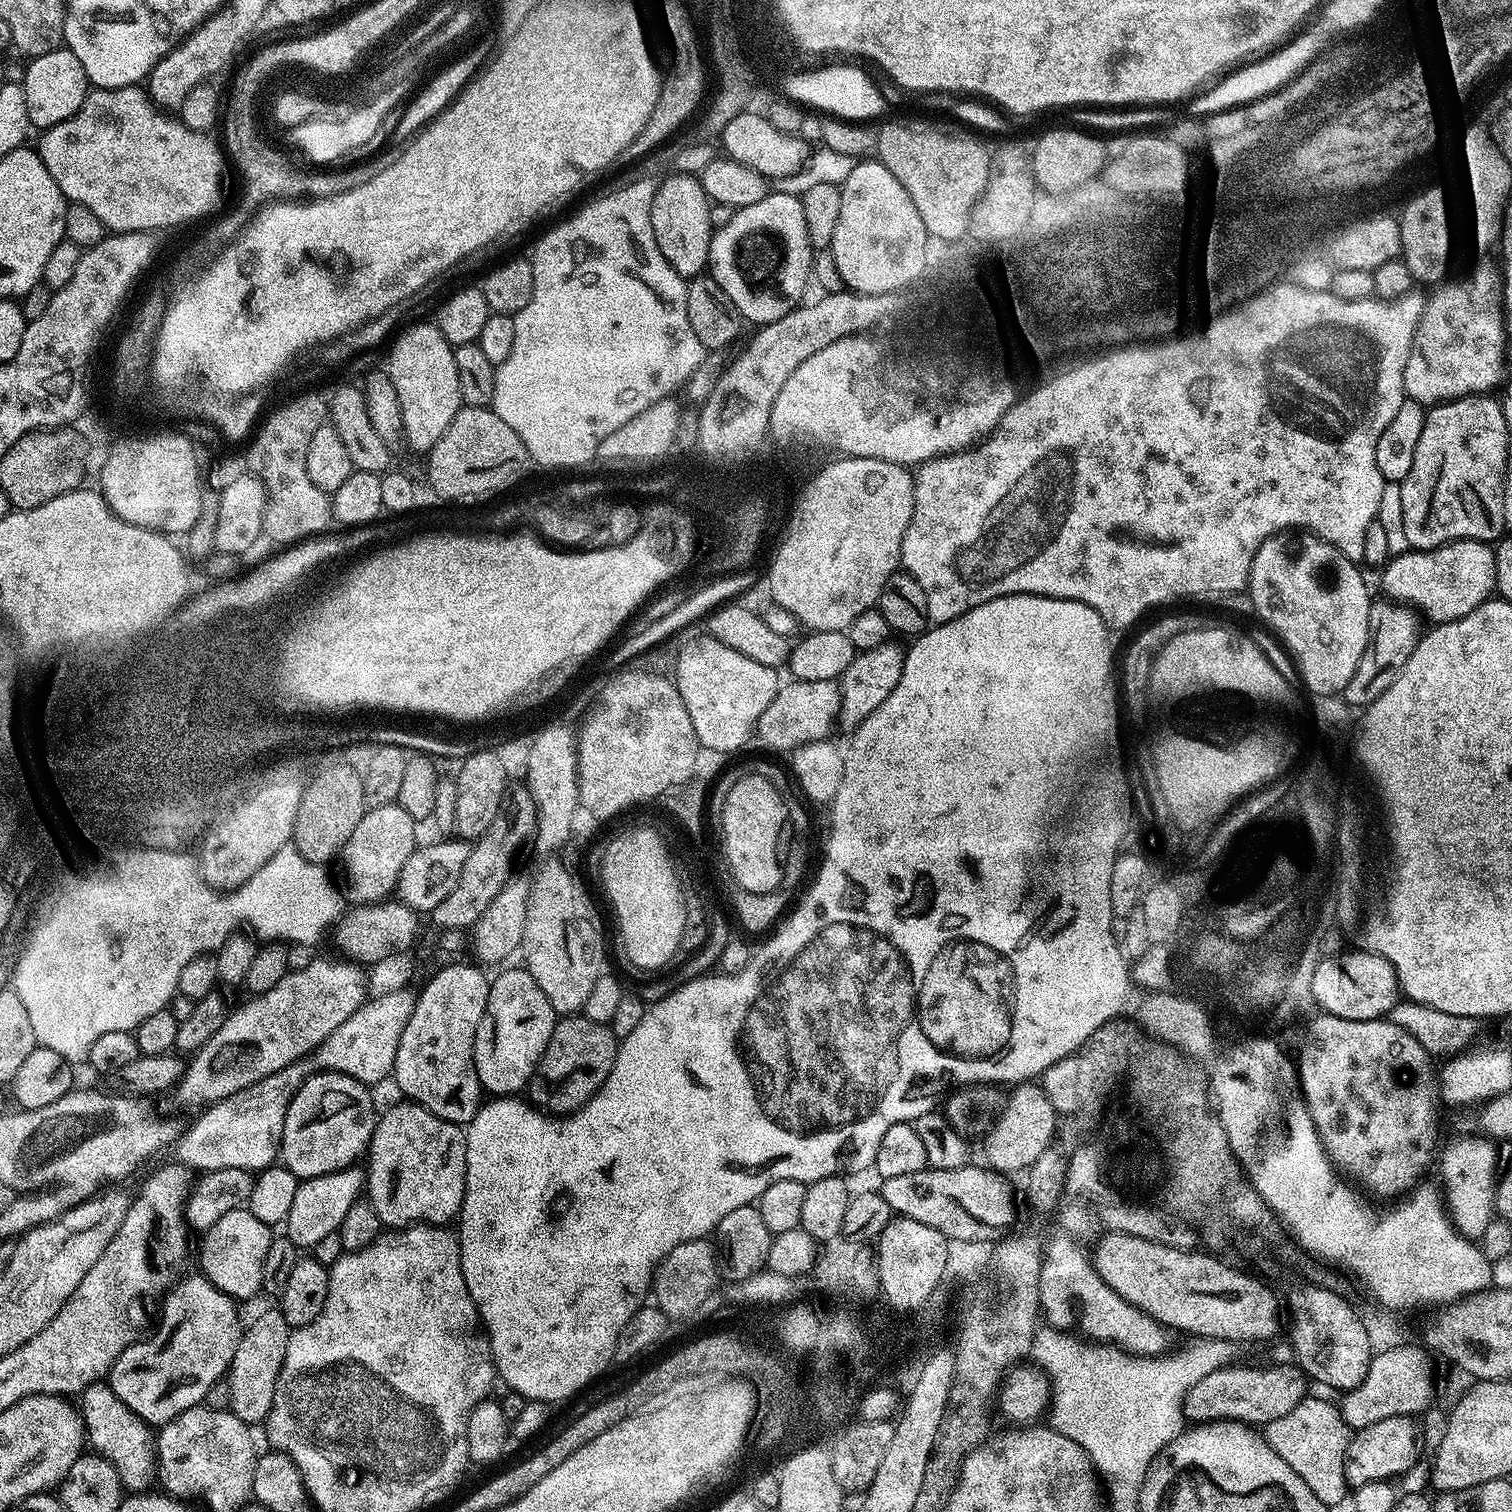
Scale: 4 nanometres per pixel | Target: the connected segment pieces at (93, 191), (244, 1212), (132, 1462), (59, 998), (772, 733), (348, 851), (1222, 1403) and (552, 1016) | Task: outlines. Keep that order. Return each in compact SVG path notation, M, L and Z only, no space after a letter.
M143 87L92 88L78 112L75 112L70 118L66 118L62 122L58 122L53 128L47 129L41 136L44 137L41 138L40 144L38 143L40 157L46 166L46 170L50 170L50 178L54 178L54 182L58 182L65 200L86 206L86 210L91 210L94 214L98 214L98 218L102 218L104 227L109 233L155 233L156 228L176 228L179 224L188 224L191 220L200 220L203 216L210 215L215 210L216 203L220 200L220 175L224 172L224 162L226 164L226 156L221 145L219 143L216 145L207 131L191 129L181 119L154 104L149 97L149 93Z
M241 1206L222 1214L214 1226L203 1233L200 1244L199 1271L227 1296L237 1302L248 1300L263 1289L262 1266L266 1266L266 1250L270 1250L274 1232L266 1222L258 1222L247 1207Z
M107 1382L86 1386L78 1396L78 1411L84 1418L86 1440L97 1453L114 1466L120 1483L132 1494L144 1494L154 1484L156 1441L154 1432L144 1419L130 1410L114 1394Z
M289 846L278 850L254 878L250 878L241 888L235 888L230 892L221 894L217 889L210 887L200 873L200 866L195 855L187 852L167 852L162 849L147 849L139 853L141 856L137 860L132 860L128 864L128 873L125 876L109 874L105 881L95 882L92 886L87 886L86 890L80 891L74 898L64 902L55 916L47 920L46 926L39 932L32 932L30 939L20 955L20 960L15 963L14 987L18 998L22 998L22 1006L26 1006L26 1014L30 1014L30 1022L34 1025L36 1043L41 1048L54 1050L54 1054L62 1054L70 1062L87 1061L90 1046L102 1038L102 1034L110 1034L110 1030L122 1030L132 1032L150 1014L158 1014L158 1010L169 1007L173 996L178 992L178 974L182 974L182 966L190 962L190 958L203 954L215 953L226 942L226 938L237 931L240 924L248 923L256 927L255 935L265 941L291 942L296 944L312 944L324 931L329 931L332 925L344 915L346 903L344 904L345 893L336 889L334 881L328 877L328 868L322 864L311 864L294 846Z
M792 680L776 691L774 702L762 710L762 718L756 723L755 735L768 748L776 752L791 753L797 745L827 740L832 727L837 727L840 715L840 686L837 681L802 682Z
M387 804L377 808L368 808L365 811L362 822L358 822L354 834L350 834L350 838L346 842L342 853L344 868L348 871L349 889L347 888L347 891L350 893L350 896L350 891L352 891L352 896L356 899L353 901L357 905L378 904L387 901L393 895L402 866L406 866L406 858L410 858L410 854L415 852L418 847L416 828L418 828L417 821L412 820L410 814L406 814L406 810L402 810L400 804Z
M1292 1362L1273 1363L1272 1368L1236 1367L1221 1366L1218 1370L1206 1374L1206 1378L1202 1378L1202 1382L1198 1382L1198 1386L1194 1386L1184 1399L1185 1417L1192 1418L1192 1416L1197 1416L1195 1419L1200 1422L1239 1420L1241 1424L1267 1426L1272 1420L1282 1418L1284 1414L1289 1414L1290 1410L1302 1403L1306 1393L1309 1391L1309 1377L1305 1376L1303 1368Z
M517 966L498 973L496 977L493 975L488 986L484 1021L474 1038L474 1066L478 1070L481 1089L485 1093L492 1092L488 1094L496 1098L512 1098L523 1093L529 1080L536 1075L536 1067L546 1050L546 1042L550 1042L550 1034L554 1034L557 1019L558 1013L553 1010L550 998L542 994L542 986L534 982L527 968Z

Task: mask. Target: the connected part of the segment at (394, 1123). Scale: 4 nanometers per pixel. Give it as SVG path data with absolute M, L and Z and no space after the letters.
M403 1103L379 1113L366 1153L366 1199L378 1214L381 1225L392 1230L403 1230L413 1224L447 1225L447 1220L455 1221L459 1217L466 1190L465 1129L438 1118L438 1114L420 1104Z

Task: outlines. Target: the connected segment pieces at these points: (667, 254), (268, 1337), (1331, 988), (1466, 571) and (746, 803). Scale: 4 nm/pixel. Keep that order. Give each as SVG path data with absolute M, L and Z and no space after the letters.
M680 170L677 176L668 176L656 185L656 193L650 206L650 226L654 226L654 242L662 250L662 258L685 278L699 276L708 268L708 255L714 231L710 222L710 203L706 190L702 190L699 179L687 171Z
M276 1306L258 1313L243 1329L240 1345L226 1373L226 1385L228 1408L246 1425L263 1425L267 1421L274 1400L274 1386L286 1358L289 1331L283 1311Z
M1345 950L1339 956L1325 956L1320 961L1314 973L1312 999L1330 1016L1378 1020L1387 1017L1392 1007L1401 1003L1402 991L1396 970L1386 958L1373 952Z
M1452 540L1440 548L1409 550L1393 555L1388 563L1383 565L1382 572L1384 588L1394 599L1413 601L1436 624L1445 624L1470 614L1470 610L1474 610L1496 592L1496 554L1493 545L1482 540Z
M744 774L734 783L718 815L729 870L740 888L755 894L766 894L780 887L780 831L786 828L786 800L780 796L783 796L781 789L763 776Z

